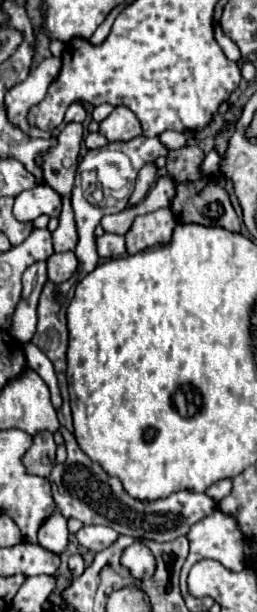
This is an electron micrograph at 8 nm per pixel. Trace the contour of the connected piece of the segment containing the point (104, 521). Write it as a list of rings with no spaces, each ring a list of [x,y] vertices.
[[[68,455],[64,465],[56,465],[50,473],[50,481],[56,485],[54,501],[60,513],[68,519],[74,517],[84,525],[106,525],[114,531],[130,537],[152,539],[152,541],[172,541],[180,535],[188,535],[190,527],[200,519],[208,517],[216,509],[216,501],[206,493],[180,491],[166,499],[138,501],[126,495],[118,479],[106,475],[106,471],[88,455]]]

